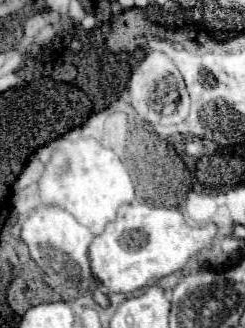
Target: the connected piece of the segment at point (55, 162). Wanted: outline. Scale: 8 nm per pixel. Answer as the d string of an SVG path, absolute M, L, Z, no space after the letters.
M86 139L82 145L62 145L46 165L46 171L38 181L38 187L40 197L46 205L66 209L94 235L100 235L104 227L110 221L114 221L120 205L130 203L134 199L134 183L126 165L112 149L102 147L94 139Z

